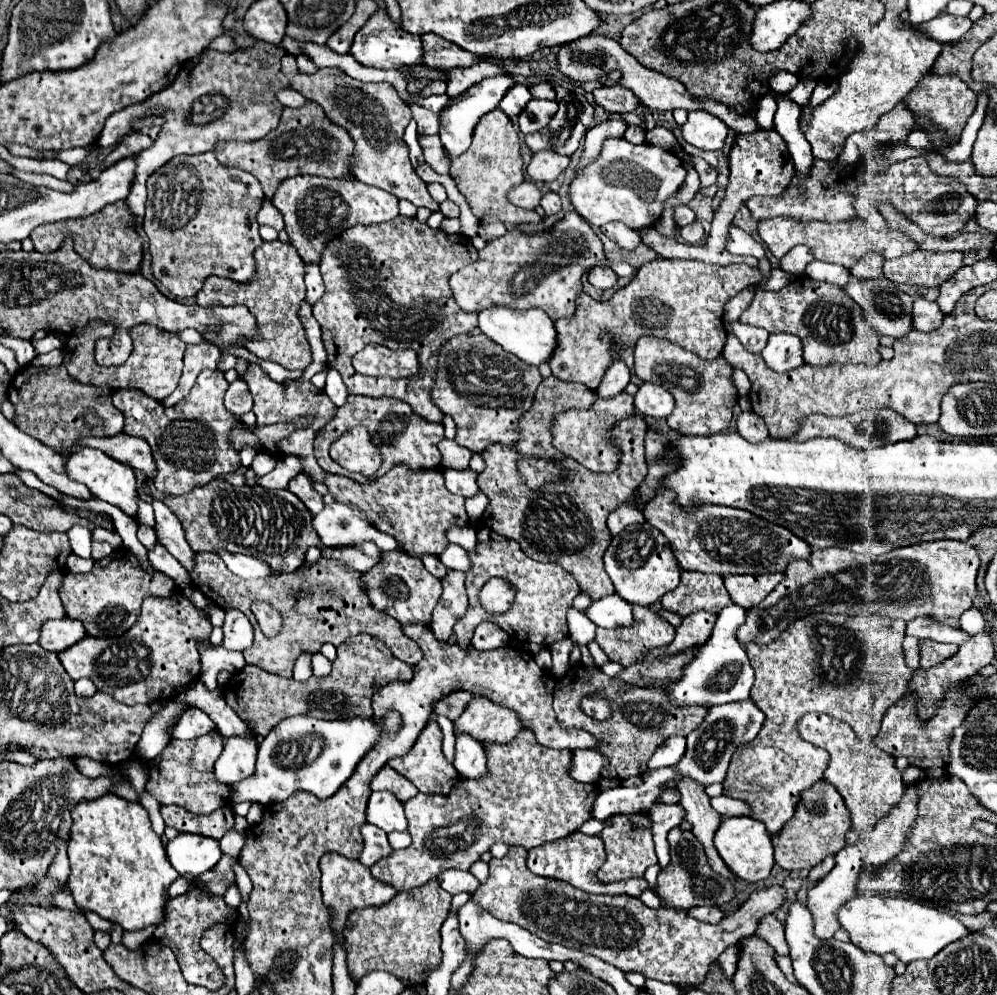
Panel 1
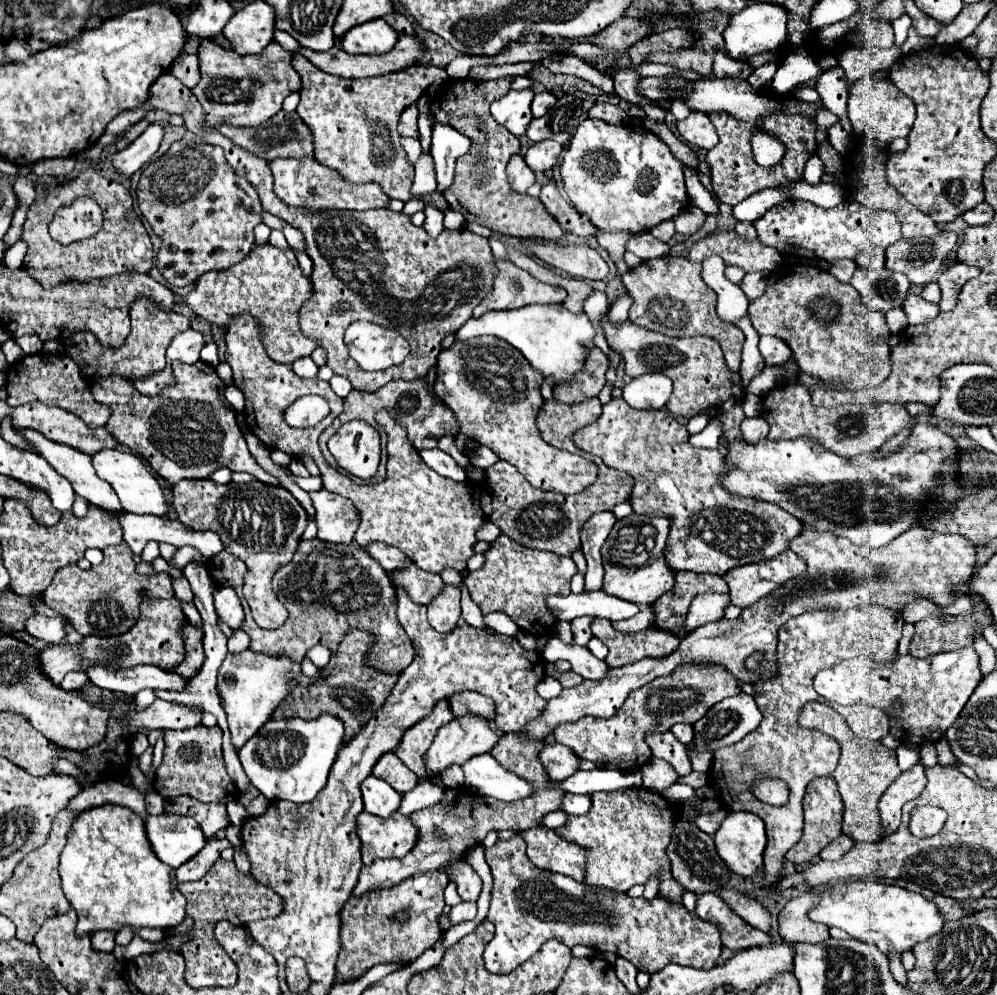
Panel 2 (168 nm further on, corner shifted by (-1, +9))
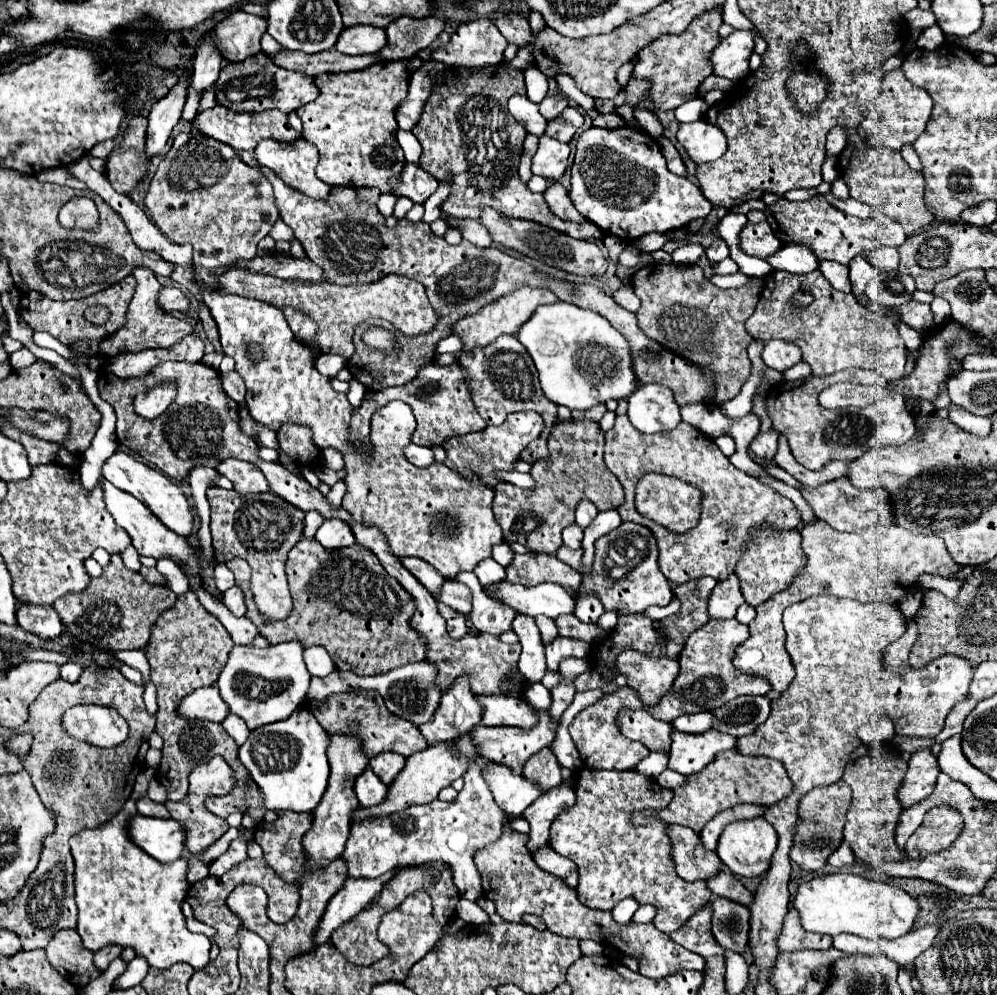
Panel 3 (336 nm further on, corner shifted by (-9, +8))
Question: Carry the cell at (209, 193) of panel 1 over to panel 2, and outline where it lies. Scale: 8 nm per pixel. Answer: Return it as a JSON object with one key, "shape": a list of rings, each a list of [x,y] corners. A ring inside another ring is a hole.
{"shape":[[[187,133],[169,151],[149,163],[137,185],[141,215],[161,239],[157,269],[169,285],[193,285],[207,271],[223,271],[253,249],[253,229],[261,223],[261,201],[255,187],[231,169],[221,147]]]}

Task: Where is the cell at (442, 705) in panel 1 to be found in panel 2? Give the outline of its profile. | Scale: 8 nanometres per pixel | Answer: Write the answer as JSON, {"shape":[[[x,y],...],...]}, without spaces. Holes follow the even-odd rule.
{"shape":[[[475,691],[455,693],[455,695],[451,695],[447,701],[449,701],[449,707],[451,707],[453,715],[457,715],[457,717],[475,713],[475,715],[493,719],[493,715],[495,715],[495,705],[493,705],[493,701],[491,701],[489,697],[485,697],[485,695],[475,693]]]}

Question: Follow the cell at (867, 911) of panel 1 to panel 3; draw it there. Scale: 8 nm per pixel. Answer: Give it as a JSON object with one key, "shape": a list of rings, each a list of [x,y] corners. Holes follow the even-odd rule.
{"shape":[[[845,872],[815,876],[809,882],[803,882],[791,898],[791,906],[799,912],[801,928],[807,932],[829,936],[849,932],[869,940],[899,938],[911,932],[919,910],[917,902],[905,890]]]}

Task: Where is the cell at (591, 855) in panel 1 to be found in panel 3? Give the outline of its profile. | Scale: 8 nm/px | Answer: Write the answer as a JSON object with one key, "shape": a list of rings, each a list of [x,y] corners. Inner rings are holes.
{"shape":[[[545,846],[543,850],[539,850],[539,854],[535,854],[535,862],[541,870],[561,878],[569,888],[575,888],[577,874],[575,874],[575,864],[571,860],[563,858],[561,854],[555,854],[555,850]]]}

